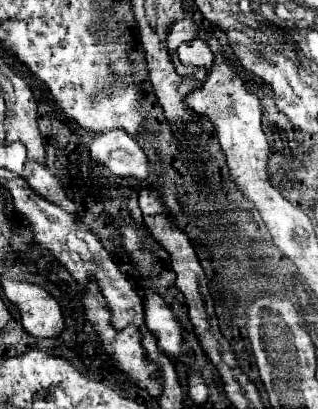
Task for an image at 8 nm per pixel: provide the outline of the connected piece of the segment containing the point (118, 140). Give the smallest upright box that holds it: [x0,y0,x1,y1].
[89,130,149,180]

